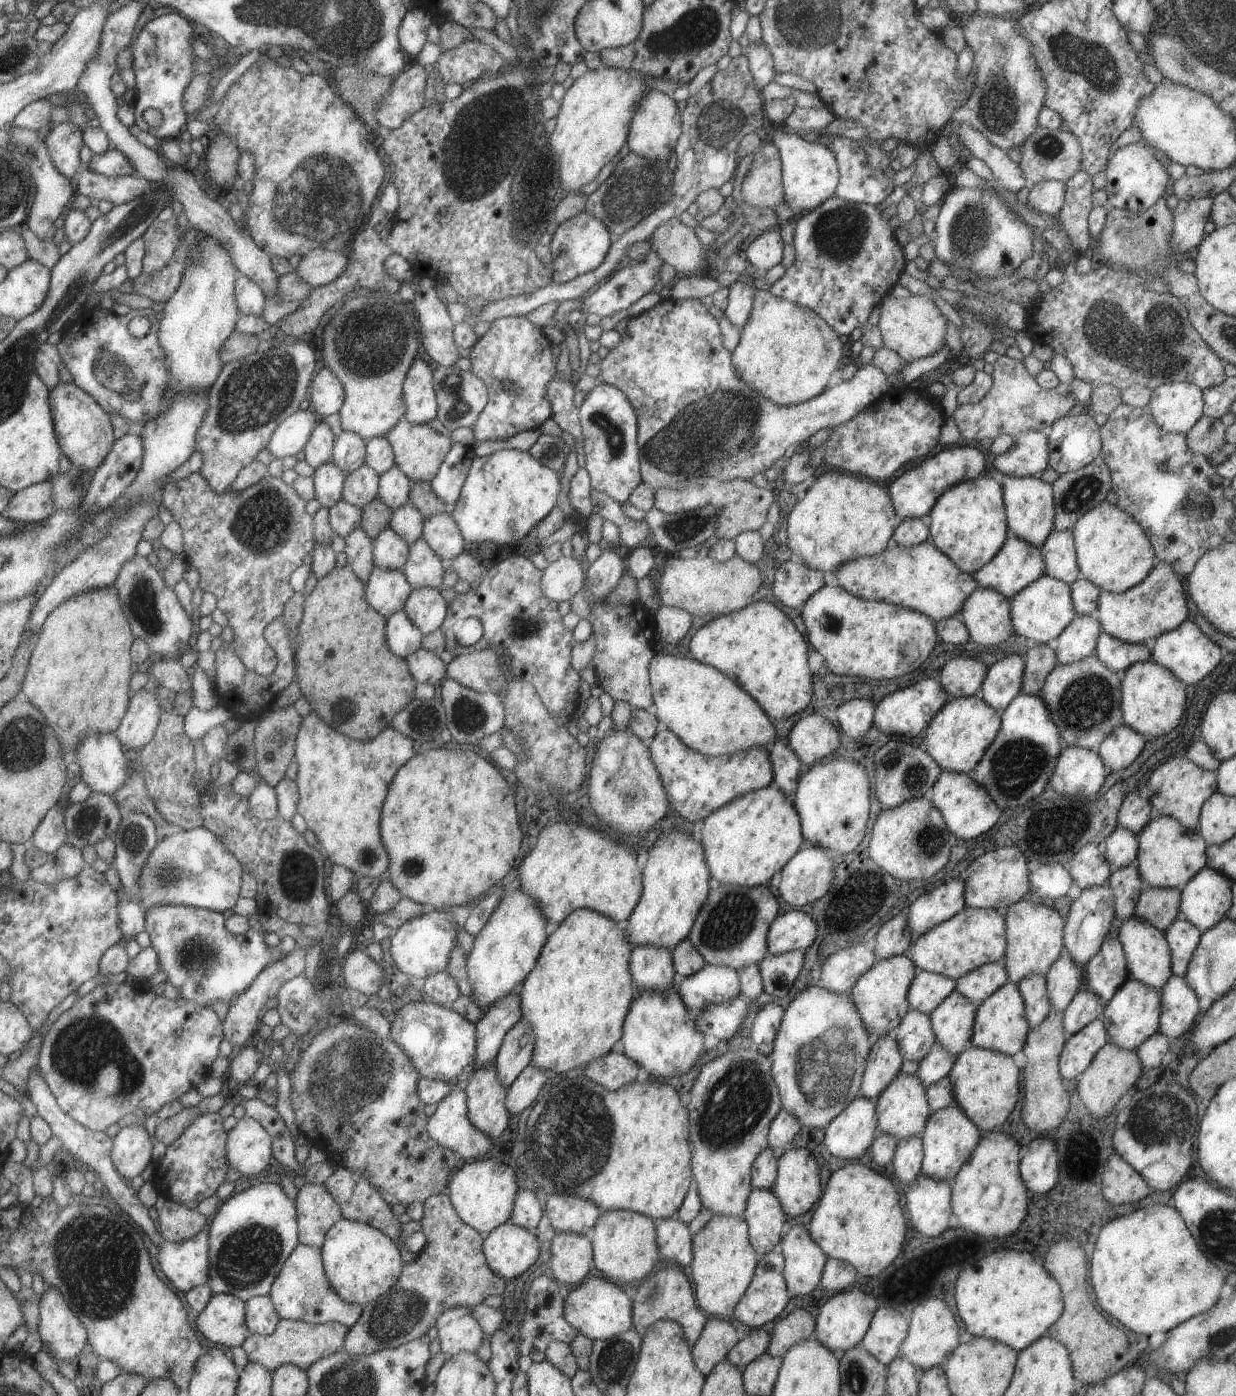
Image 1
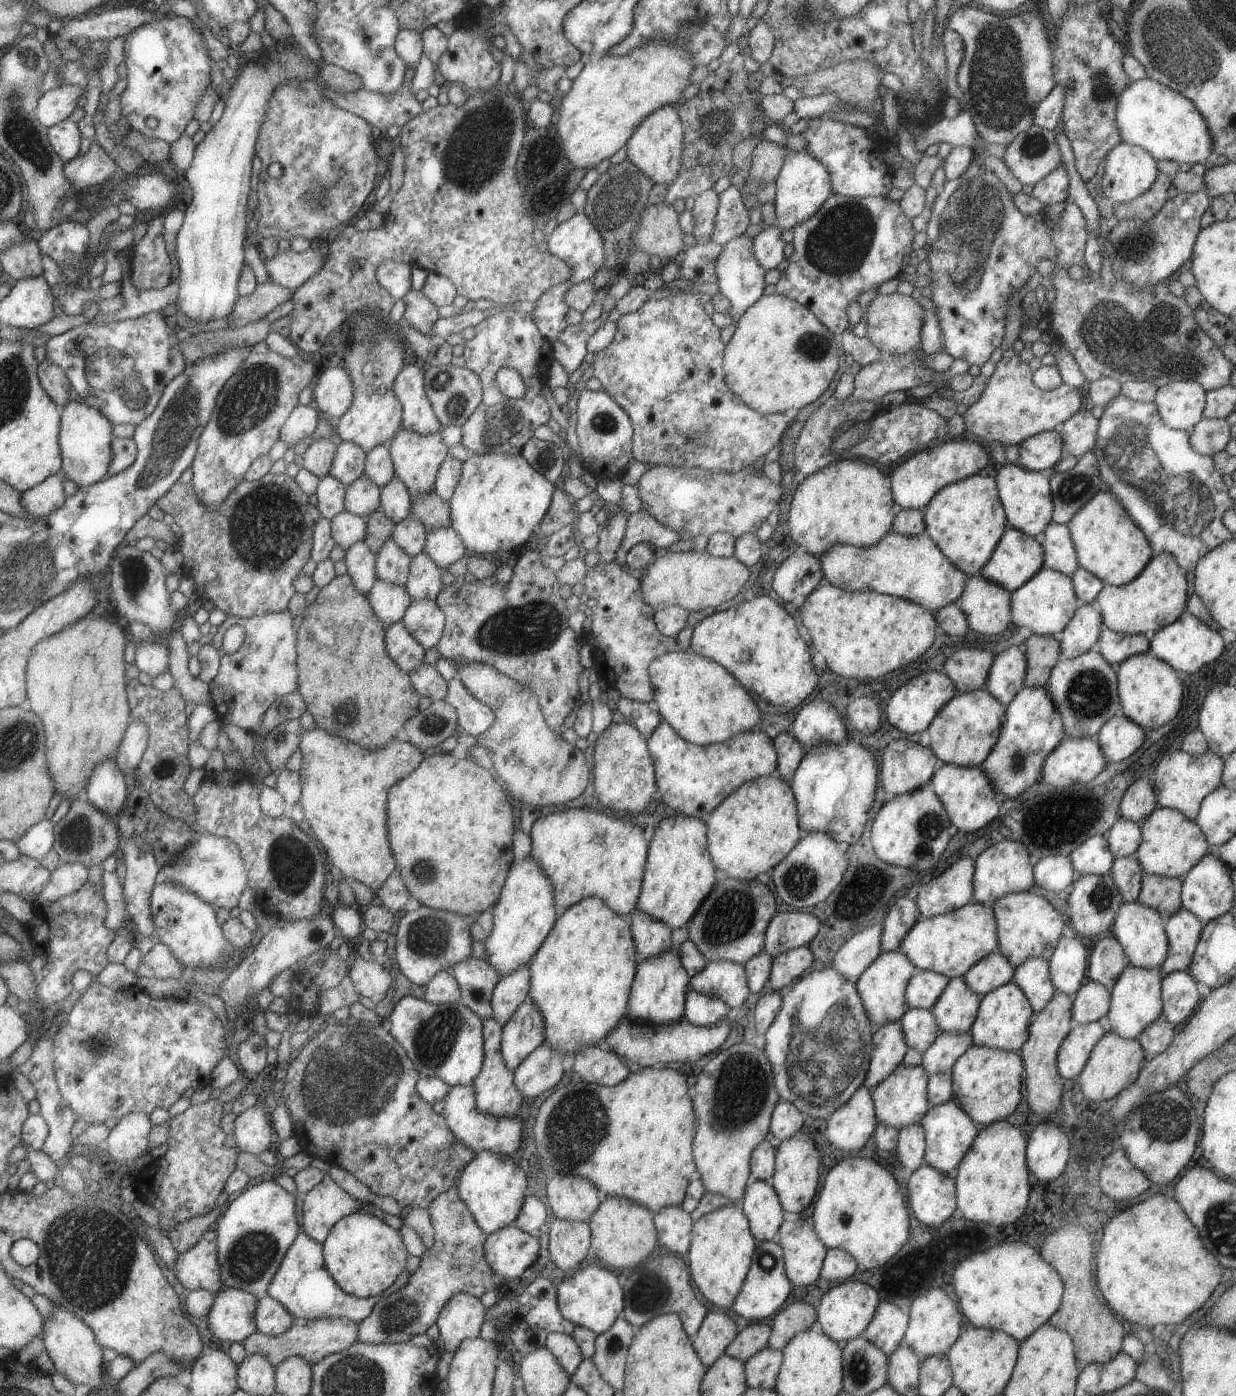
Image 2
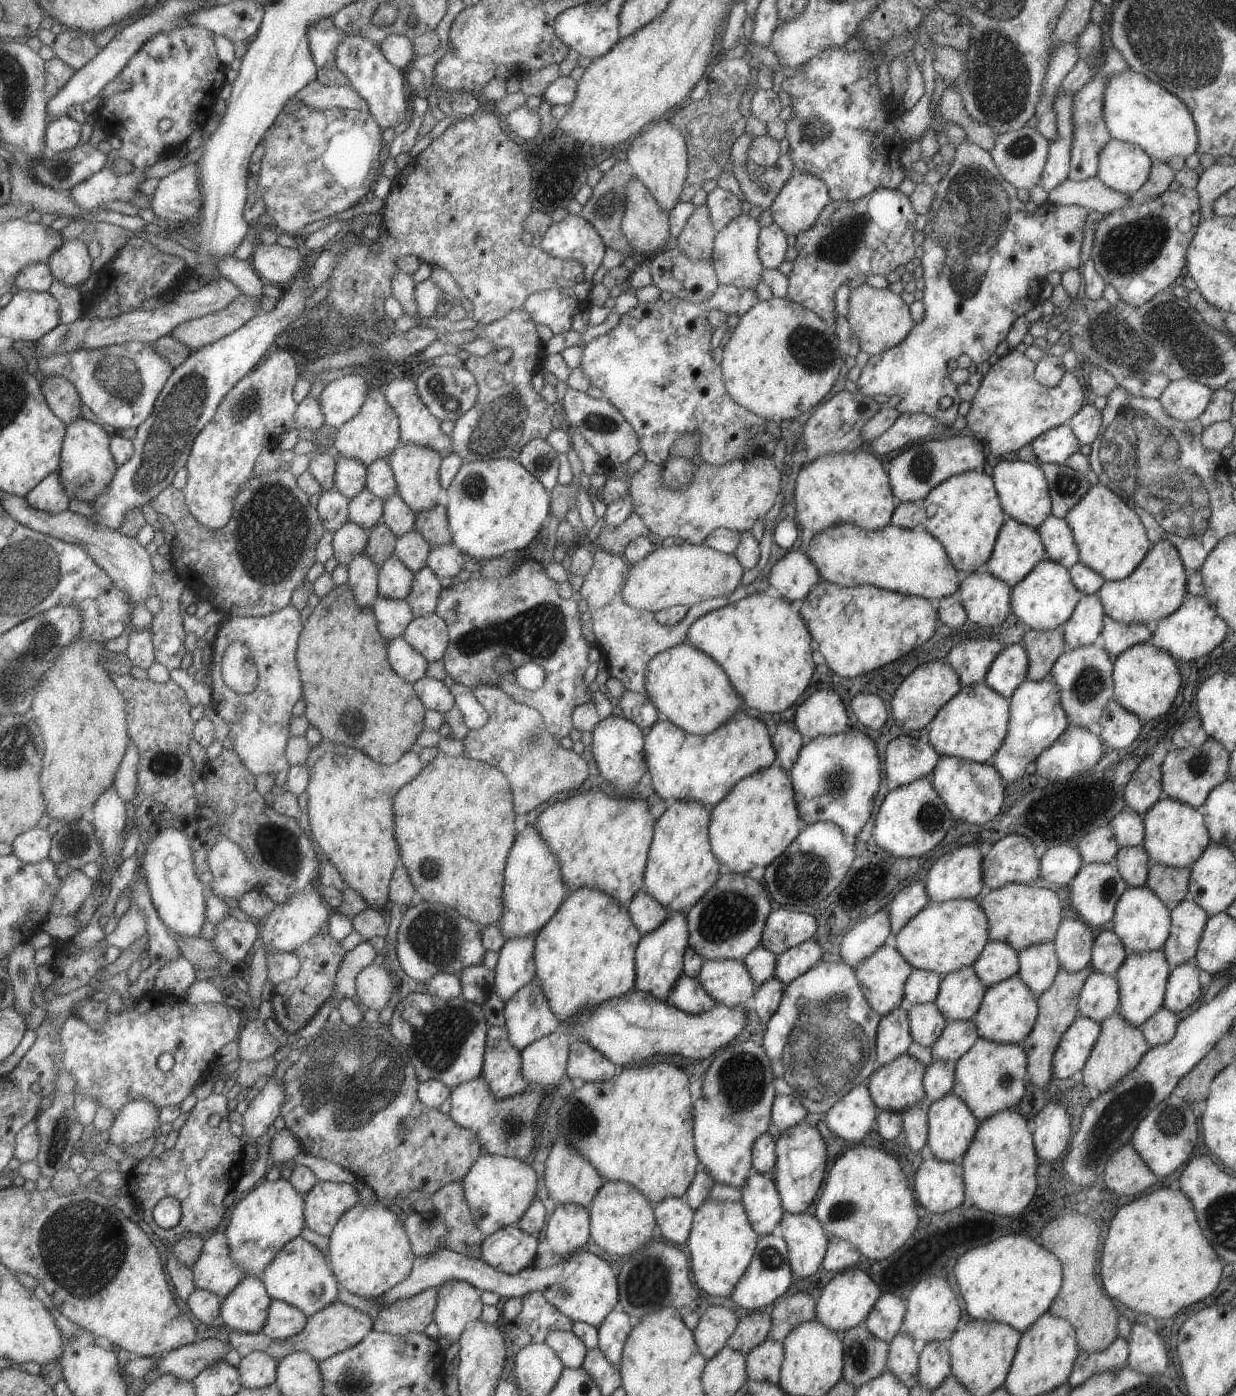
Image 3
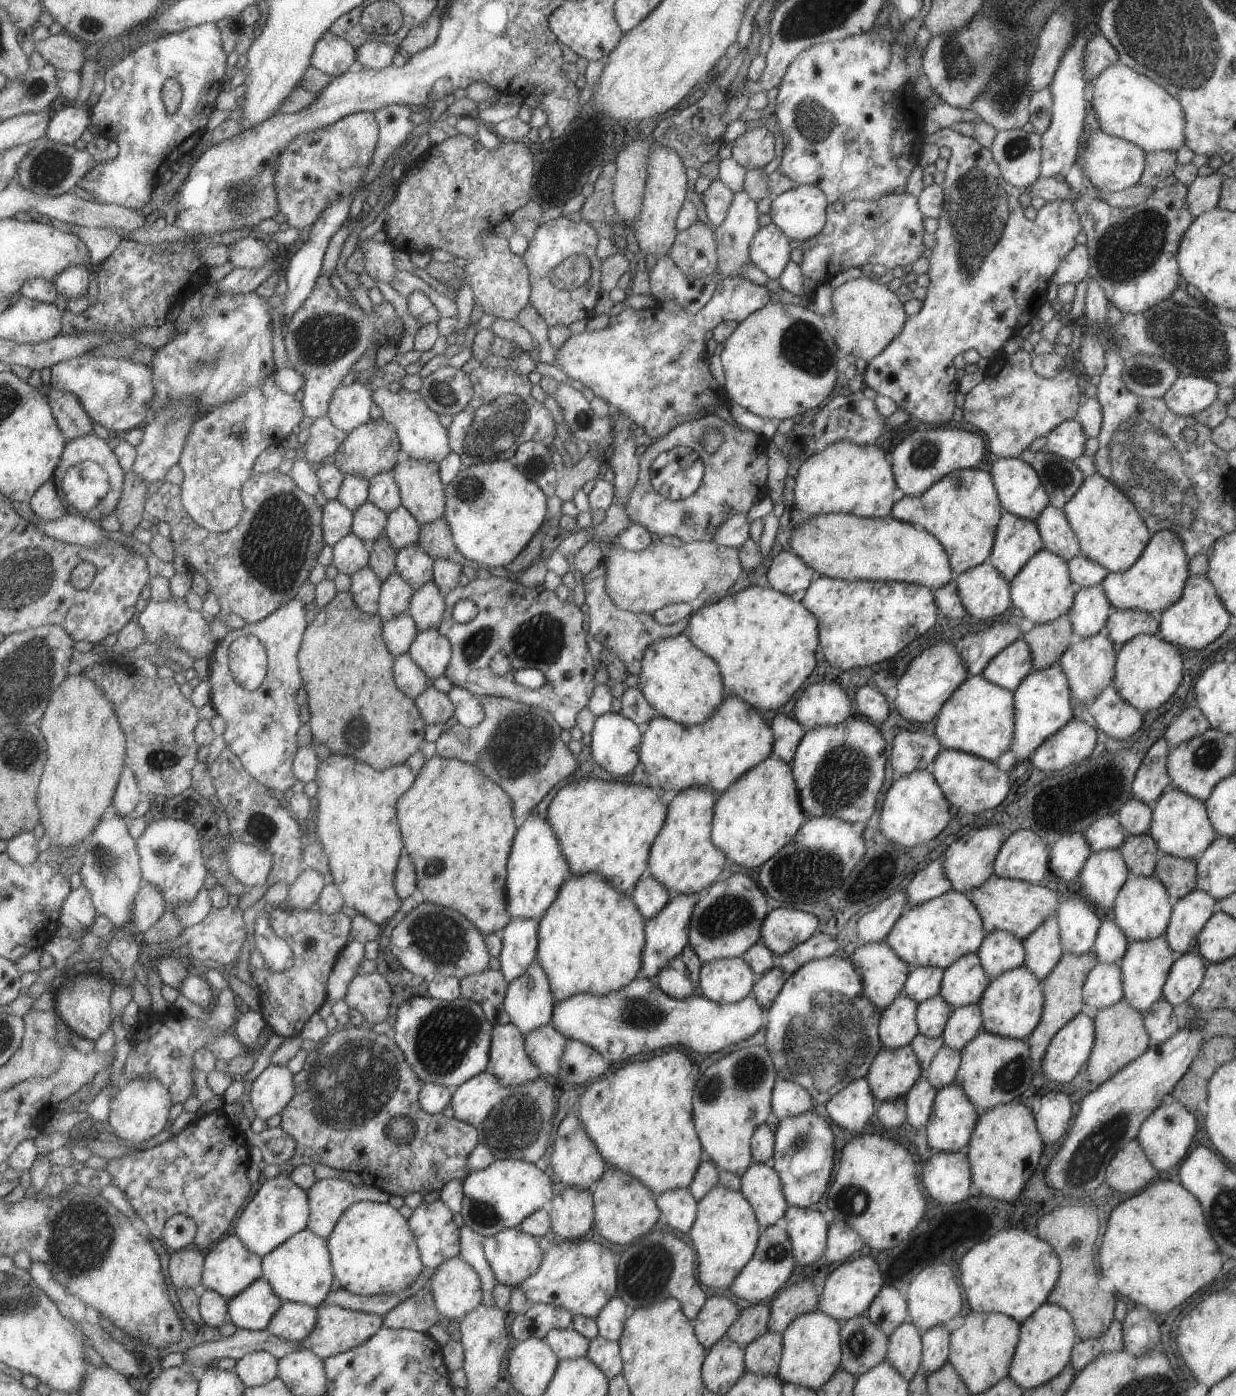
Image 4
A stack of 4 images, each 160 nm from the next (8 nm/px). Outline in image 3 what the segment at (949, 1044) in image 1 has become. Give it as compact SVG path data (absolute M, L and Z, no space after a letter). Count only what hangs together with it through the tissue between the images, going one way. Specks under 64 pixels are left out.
M961 967L941 978L934 1003L947 1022L967 1020L978 1011L984 992L974 968Z

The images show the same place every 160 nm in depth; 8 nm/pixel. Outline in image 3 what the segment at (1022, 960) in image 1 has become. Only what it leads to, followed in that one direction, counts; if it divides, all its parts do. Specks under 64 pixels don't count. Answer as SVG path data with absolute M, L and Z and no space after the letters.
M1011 883L991 889L979 904L988 922L990 940L1008 942L1019 952L1032 944L1052 941L1061 918L1061 904L1053 890Z

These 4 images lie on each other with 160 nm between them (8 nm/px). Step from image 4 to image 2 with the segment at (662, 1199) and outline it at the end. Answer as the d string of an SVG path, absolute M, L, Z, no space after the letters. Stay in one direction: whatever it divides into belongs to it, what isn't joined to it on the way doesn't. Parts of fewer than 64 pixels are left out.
M666 1206L652 1215L661 1246L685 1255L691 1238L692 1218L681 1206Z

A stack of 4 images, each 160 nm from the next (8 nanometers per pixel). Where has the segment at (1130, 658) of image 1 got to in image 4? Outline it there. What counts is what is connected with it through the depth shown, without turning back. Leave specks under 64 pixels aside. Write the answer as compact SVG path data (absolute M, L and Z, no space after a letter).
M1115 610L1107 615L1105 632L1115 648L1138 634L1158 635L1159 623L1140 610Z

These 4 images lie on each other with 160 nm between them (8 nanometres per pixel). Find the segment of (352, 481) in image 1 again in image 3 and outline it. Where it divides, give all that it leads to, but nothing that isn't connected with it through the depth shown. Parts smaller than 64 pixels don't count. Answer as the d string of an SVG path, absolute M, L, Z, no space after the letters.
M364 488L348 499L348 520L367 532L381 522L382 506L382 500Z

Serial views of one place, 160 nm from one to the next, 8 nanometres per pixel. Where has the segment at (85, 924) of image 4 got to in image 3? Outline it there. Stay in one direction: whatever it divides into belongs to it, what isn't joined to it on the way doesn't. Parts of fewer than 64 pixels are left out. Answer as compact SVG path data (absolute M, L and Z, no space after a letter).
M73 869L62 880L59 894L52 906L52 914L58 917L75 917L81 904L94 889L96 882L85 877L82 872Z

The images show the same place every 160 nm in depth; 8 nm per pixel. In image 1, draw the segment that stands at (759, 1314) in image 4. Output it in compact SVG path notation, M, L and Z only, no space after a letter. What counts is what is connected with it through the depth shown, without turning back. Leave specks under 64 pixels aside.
M761 1327L749 1329L748 1334L729 1350L725 1360L743 1370L754 1358L766 1354L769 1341L770 1335Z

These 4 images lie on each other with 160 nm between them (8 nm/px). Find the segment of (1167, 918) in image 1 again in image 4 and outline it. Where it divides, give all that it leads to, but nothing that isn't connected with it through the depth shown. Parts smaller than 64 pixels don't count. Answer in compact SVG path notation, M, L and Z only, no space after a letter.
M1160 854L1153 876L1161 881L1173 905L1178 898L1196 888L1196 861Z

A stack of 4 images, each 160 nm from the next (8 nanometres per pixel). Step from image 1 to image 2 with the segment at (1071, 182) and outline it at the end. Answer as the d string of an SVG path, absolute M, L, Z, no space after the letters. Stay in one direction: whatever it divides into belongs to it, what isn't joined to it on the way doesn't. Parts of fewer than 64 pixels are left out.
M974 154L964 173L946 181L937 192L925 229L930 241L922 246L929 269L924 283L931 291L930 300L941 334L942 351L954 359L960 358L968 365L979 367L989 360L989 354L1003 338L1009 296L1036 278L1035 263L1047 258L1062 269L1084 266L1084 248L1089 235L1083 213L1072 202L1063 203L1063 212L1054 223L1050 224L1047 216L1043 216L1042 223L1033 226L1031 216L1021 213L1013 205L1013 194L1003 187L993 171L983 166L983 160L984 155Z

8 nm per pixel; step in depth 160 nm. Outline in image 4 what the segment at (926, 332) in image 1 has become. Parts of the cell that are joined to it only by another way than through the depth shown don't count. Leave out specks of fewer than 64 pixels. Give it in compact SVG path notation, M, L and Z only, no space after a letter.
M867 273L833 287L830 292L832 318L836 324L836 346L856 359L869 360L877 356L899 334L906 321L906 314L897 295L886 285L878 284Z

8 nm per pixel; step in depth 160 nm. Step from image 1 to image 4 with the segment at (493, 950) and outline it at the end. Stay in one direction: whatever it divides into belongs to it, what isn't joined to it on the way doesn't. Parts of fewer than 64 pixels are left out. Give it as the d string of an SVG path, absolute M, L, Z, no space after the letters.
M528 813L523 823L516 828L506 864L506 909L510 914L510 918L514 919L515 917L519 917L522 919L539 920L557 896L557 891L560 889L560 886L570 875L570 868L563 856L557 835L554 833L551 825L545 817L541 818L537 814Z

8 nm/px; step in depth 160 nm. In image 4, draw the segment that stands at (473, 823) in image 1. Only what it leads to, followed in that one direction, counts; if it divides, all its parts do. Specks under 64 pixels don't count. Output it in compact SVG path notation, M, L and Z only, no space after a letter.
M433 755L426 760L417 772L411 786L396 800L396 819L399 830L401 831L403 853L410 856L416 872L416 888L421 892L423 900L428 903L447 907L454 911L460 912L477 930L483 934L498 933L510 920L510 914L507 912L506 901L506 864L508 861L509 851L512 847L512 840L516 833L516 827L513 823L512 802L509 795L501 790L494 782L491 782L476 766L457 760L446 759Z

